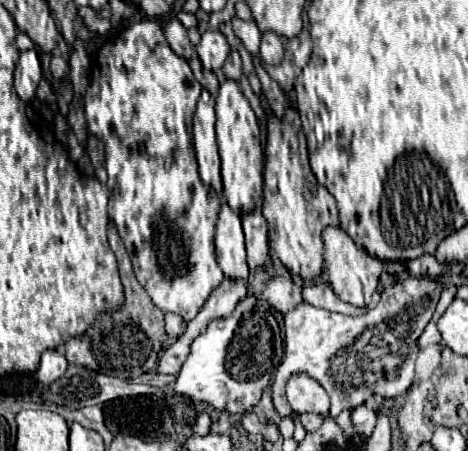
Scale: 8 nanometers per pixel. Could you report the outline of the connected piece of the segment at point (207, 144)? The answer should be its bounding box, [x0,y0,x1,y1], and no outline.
[194,90,222,194]

